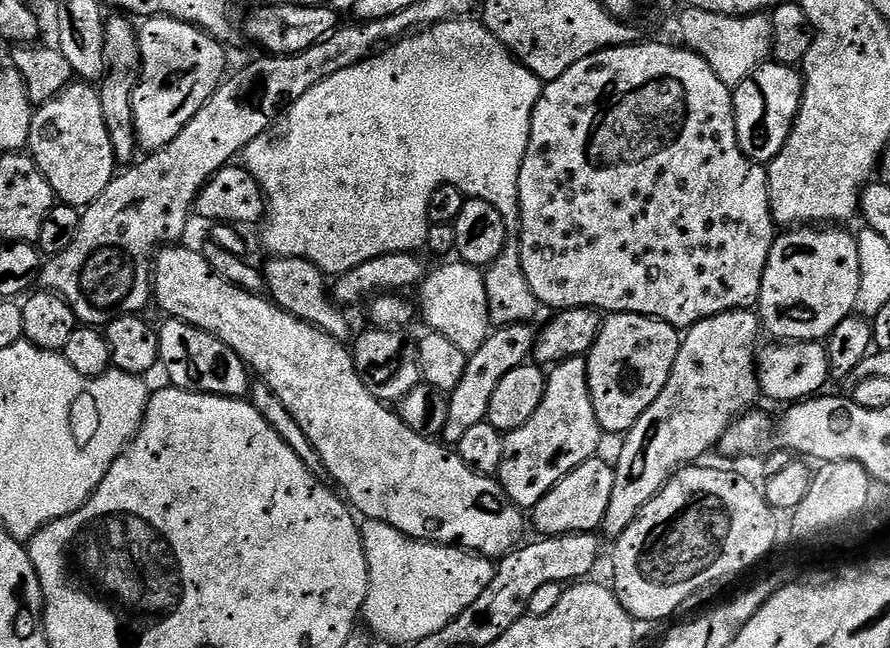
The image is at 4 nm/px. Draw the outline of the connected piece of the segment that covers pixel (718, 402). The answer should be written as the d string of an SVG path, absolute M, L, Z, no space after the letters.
M737 310L734 312L723 312L717 316L706 318L702 322L698 322L694 327L687 329L683 333L680 341L680 349L678 350L678 358L674 358L674 366L670 370L670 378L666 382L666 386L662 390L662 394L658 394L658 398L654 398L654 402L650 406L650 410L646 410L646 414L642 414L642 418L638 418L638 422L623 437L624 445L620 448L620 457L614 460L616 473L614 474L614 491L610 494L610 506L606 506L606 518L602 525L603 539L608 542L614 542L626 530L626 526L630 526L630 522L634 522L634 518L638 518L638 514L646 506L646 502L650 502L662 490L662 486L670 477L672 477L678 469L685 466L692 466L697 463L699 456L704 456L708 451L715 449L720 443L721 437L724 436L730 425L735 420L739 420L745 412L753 407L752 404L756 400L756 396L761 395L760 377L758 375L758 348L756 339L762 336L762 321L755 311Z

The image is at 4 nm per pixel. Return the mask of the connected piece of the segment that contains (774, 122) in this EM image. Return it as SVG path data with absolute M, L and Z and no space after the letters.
M765 62L735 85L736 141L748 160L767 165L786 146L803 97L804 77L790 64Z

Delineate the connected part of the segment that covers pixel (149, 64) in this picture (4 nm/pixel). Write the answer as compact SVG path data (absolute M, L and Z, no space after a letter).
M169 16L147 17L139 25L138 35L140 81L132 91L134 126L137 145L151 154L174 142L186 122L190 122L190 118L194 118L194 114L198 114L198 110L202 110L204 103L216 93L226 76L225 45L193 24Z

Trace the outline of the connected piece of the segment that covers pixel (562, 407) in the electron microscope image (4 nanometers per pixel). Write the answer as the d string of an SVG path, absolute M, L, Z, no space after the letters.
M582 356L563 360L547 373L542 406L534 410L530 422L505 435L500 485L521 510L531 510L566 474L599 453L600 436L602 429L590 398L588 361Z

